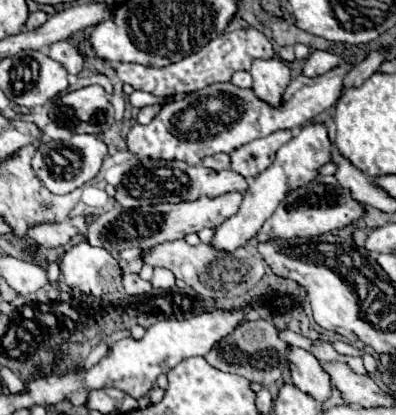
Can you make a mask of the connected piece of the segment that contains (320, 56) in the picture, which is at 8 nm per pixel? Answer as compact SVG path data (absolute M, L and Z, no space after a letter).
M314 51L306 61L304 61L304 69L302 69L302 75L306 77L318 77L318 75L324 75L328 73L330 69L334 69L342 59L334 53L328 53L328 51Z

